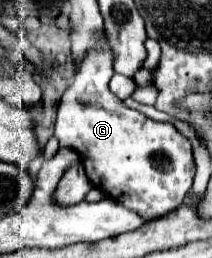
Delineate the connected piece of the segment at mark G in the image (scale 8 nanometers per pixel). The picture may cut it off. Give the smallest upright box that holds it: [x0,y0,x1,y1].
[54,30,196,220]

